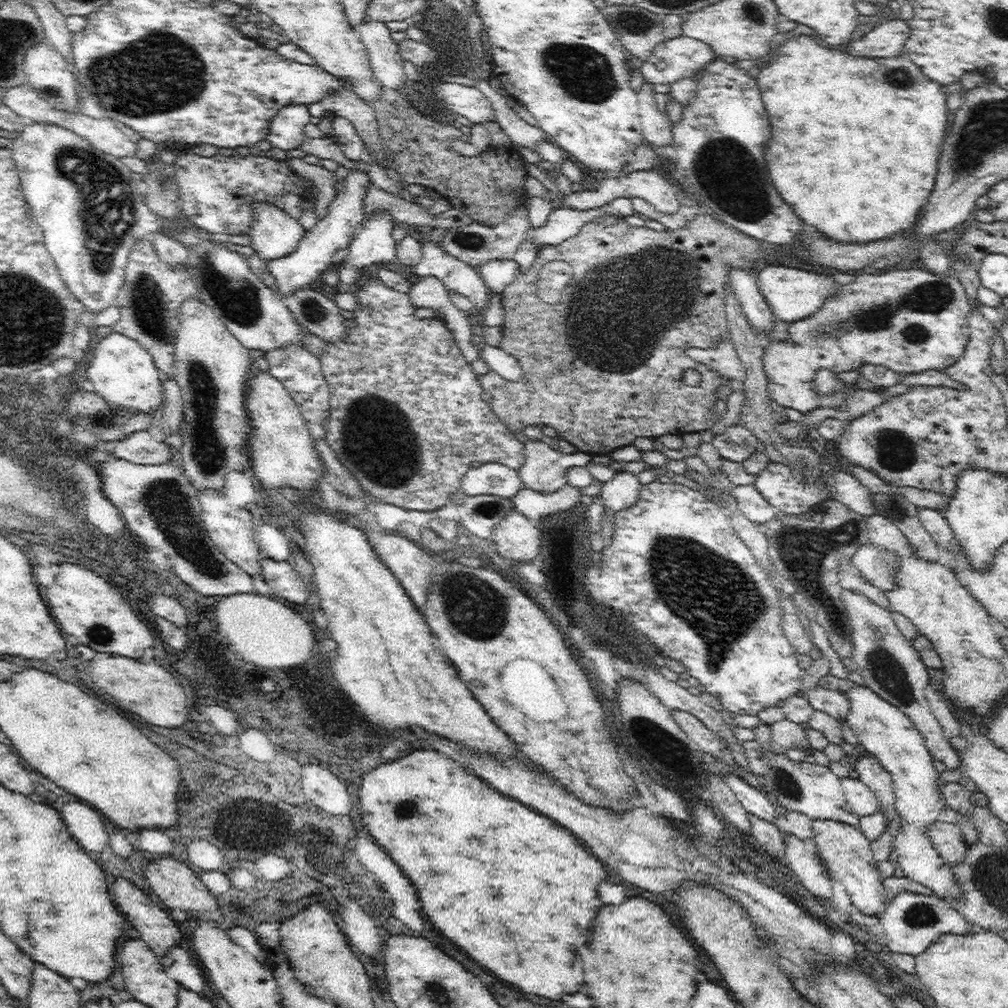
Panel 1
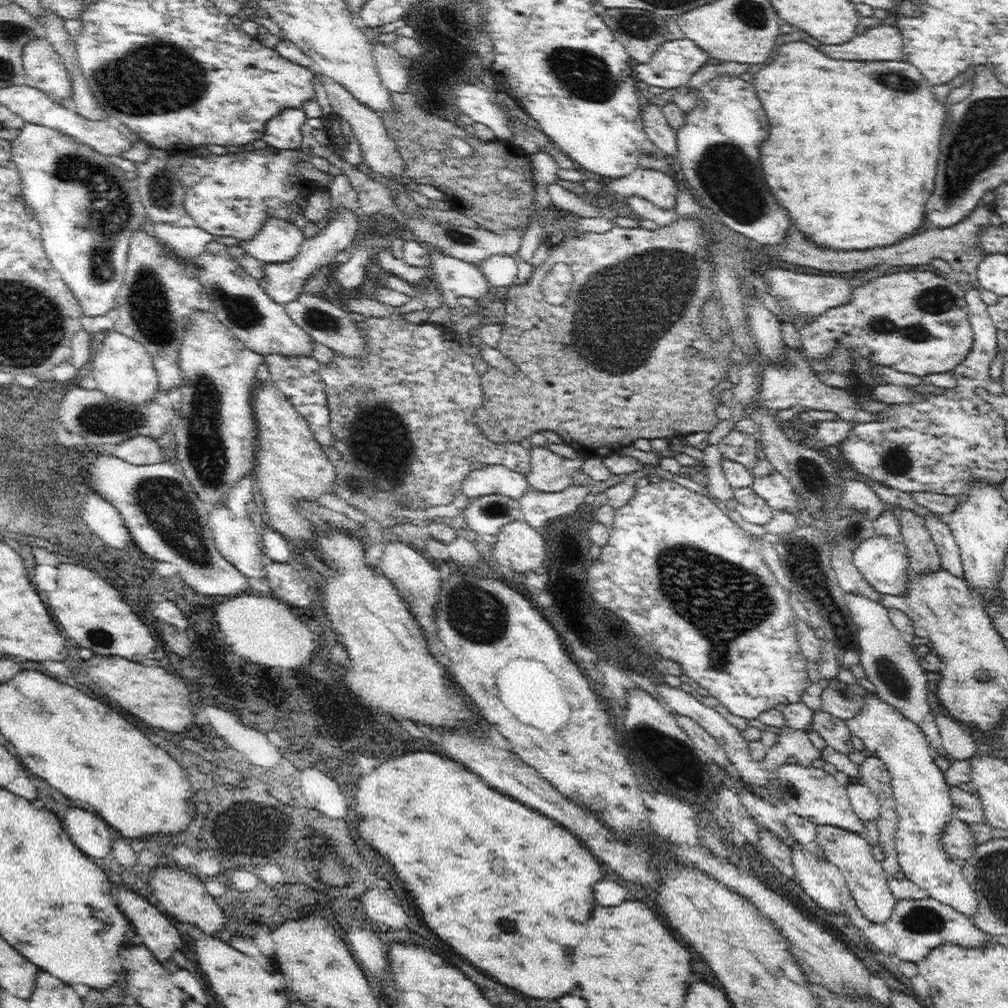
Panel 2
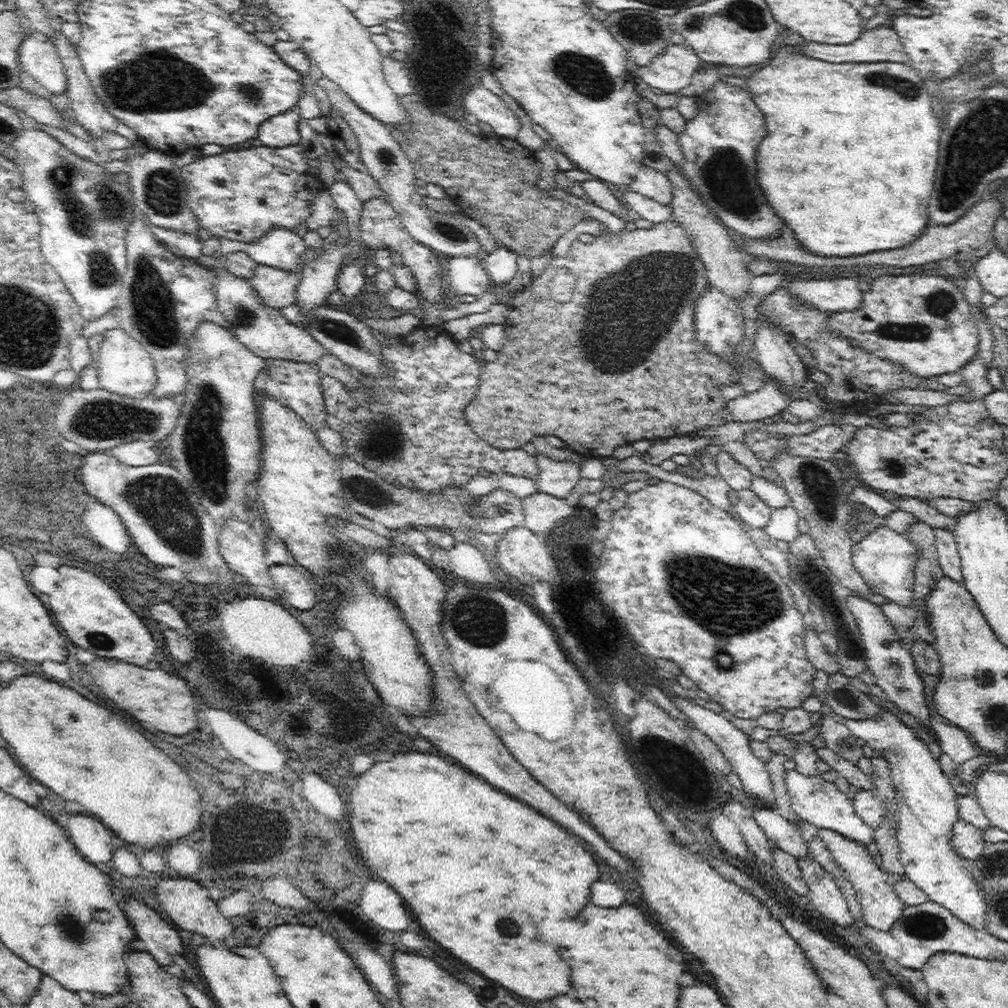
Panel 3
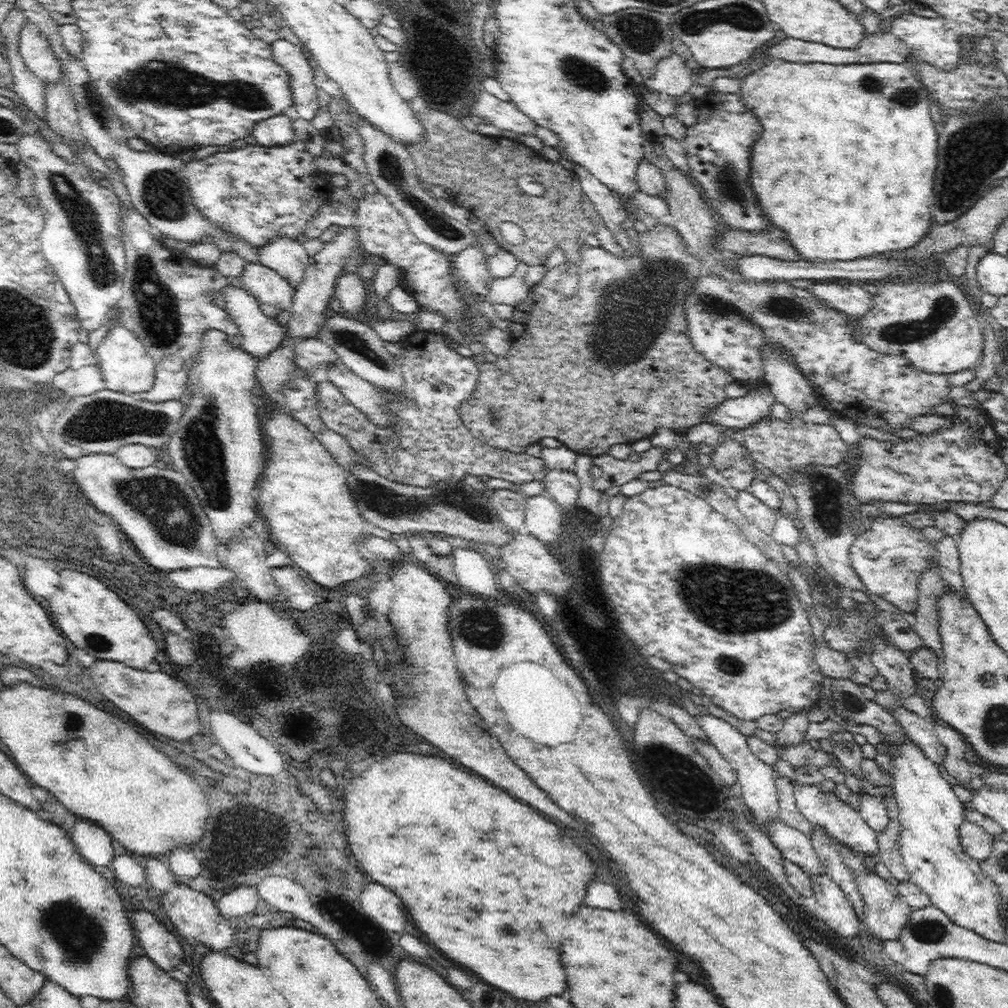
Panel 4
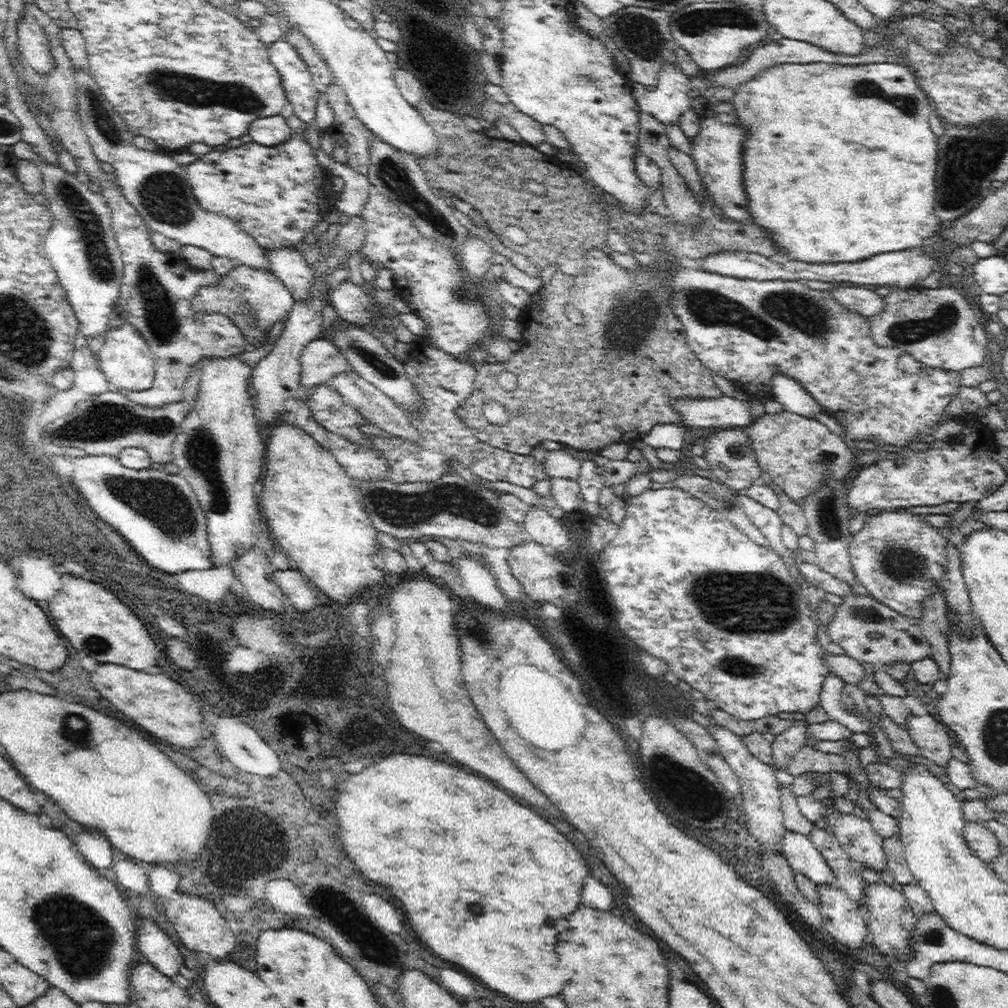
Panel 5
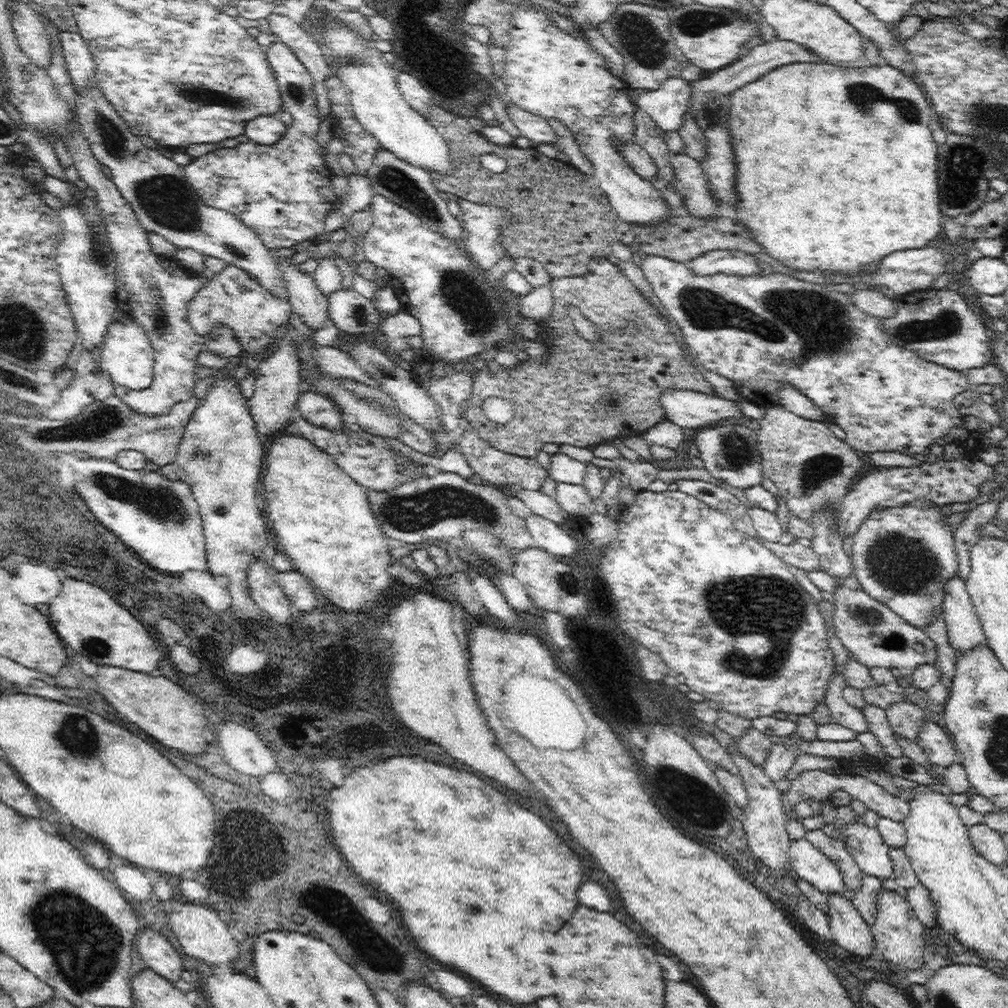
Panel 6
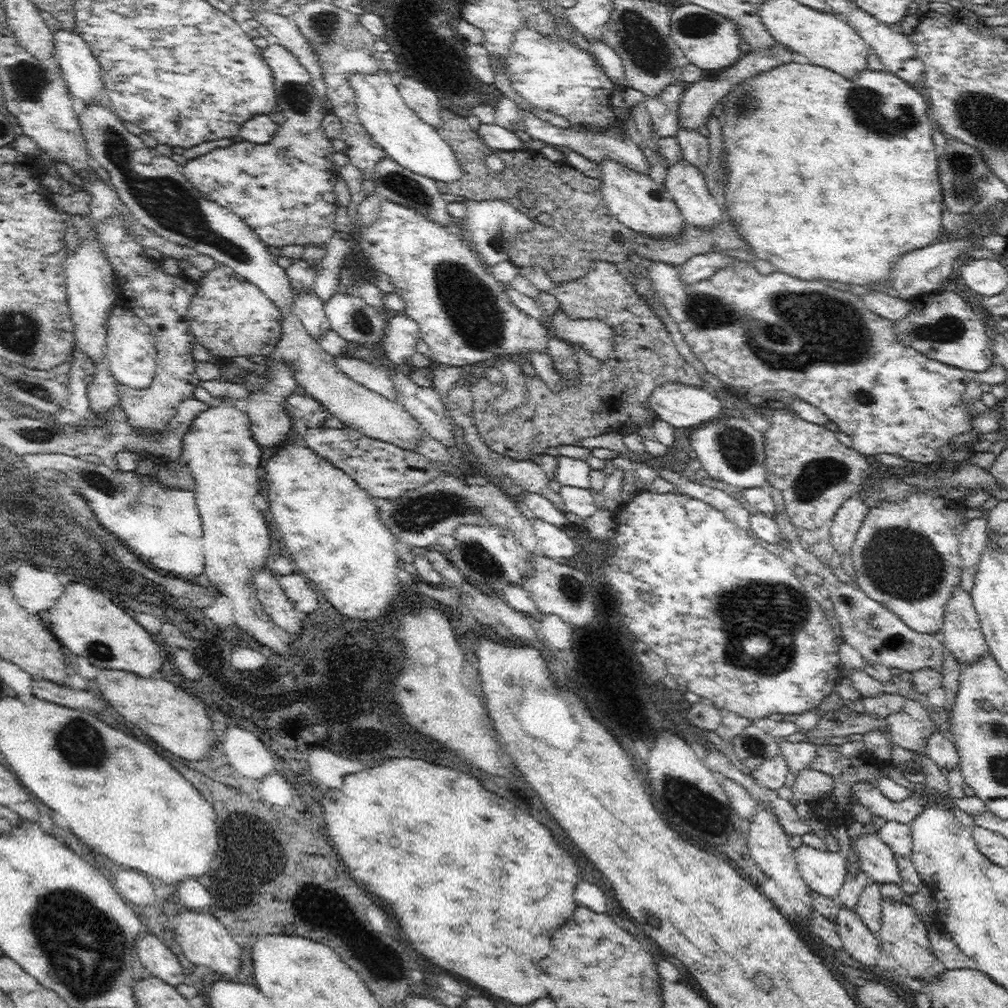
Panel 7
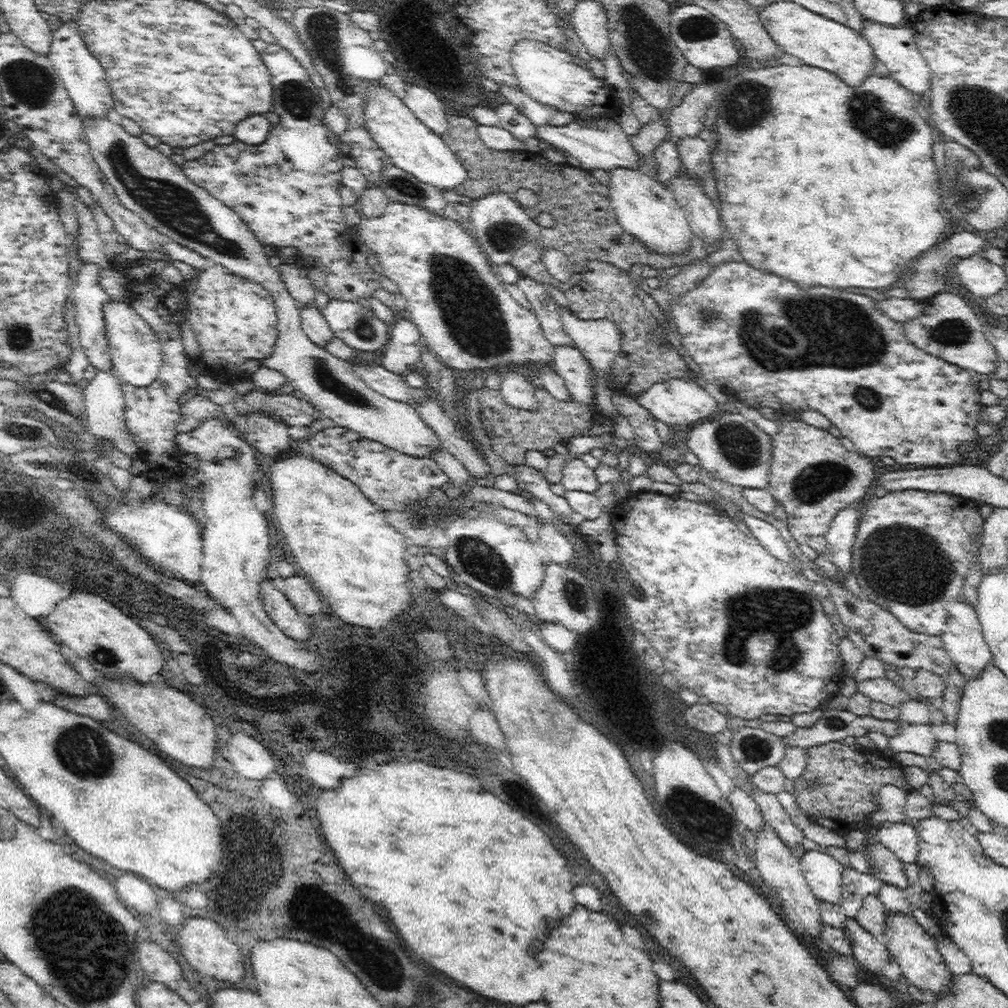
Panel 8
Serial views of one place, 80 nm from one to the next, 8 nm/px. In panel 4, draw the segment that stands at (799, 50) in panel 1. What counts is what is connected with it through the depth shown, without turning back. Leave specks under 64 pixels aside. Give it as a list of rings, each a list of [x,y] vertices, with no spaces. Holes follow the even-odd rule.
[[[772,59],[762,68],[740,80],[740,97],[748,109],[758,114],[764,132],[754,144],[750,156],[750,184],[758,194],[762,216],[772,223],[790,239],[794,250],[806,261],[854,260],[860,257],[885,254],[892,251],[903,251],[918,244],[933,226],[931,212],[932,184],[936,172],[936,146],[938,132],[932,117],[930,106],[932,98],[916,73],[905,63],[875,62],[864,64],[824,64],[821,62],[796,63],[784,59]]]

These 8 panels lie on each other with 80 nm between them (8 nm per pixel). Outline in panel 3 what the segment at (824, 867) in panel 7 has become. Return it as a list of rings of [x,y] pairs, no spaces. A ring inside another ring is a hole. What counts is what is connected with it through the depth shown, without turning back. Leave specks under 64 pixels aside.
[[[760,807],[757,809],[752,816],[765,832],[770,845],[781,848],[784,852],[794,856],[796,860],[806,855],[809,856],[808,843],[804,841],[797,826],[771,808]]]

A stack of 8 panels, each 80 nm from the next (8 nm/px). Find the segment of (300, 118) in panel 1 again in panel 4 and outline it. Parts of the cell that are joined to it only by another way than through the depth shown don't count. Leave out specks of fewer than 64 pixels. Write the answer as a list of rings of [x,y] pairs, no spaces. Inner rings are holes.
[[[283,113],[260,120],[260,122],[256,122],[256,126],[252,130],[254,139],[258,141],[258,145],[264,147],[292,143],[296,140],[292,122],[293,120]]]

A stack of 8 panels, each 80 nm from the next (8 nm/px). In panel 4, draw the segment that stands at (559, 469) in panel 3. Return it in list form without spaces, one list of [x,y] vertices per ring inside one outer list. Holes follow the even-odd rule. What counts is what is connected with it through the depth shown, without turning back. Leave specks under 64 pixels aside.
[[[546,468],[544,477],[546,495],[564,508],[572,508],[577,504],[580,483],[573,470],[551,470]]]

